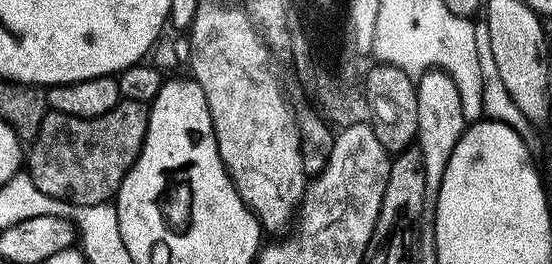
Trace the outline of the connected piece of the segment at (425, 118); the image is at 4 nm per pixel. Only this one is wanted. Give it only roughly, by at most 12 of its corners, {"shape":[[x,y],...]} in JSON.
{"shape":[[449,74],[417,82],[417,142],[436,200],[467,129]]}

